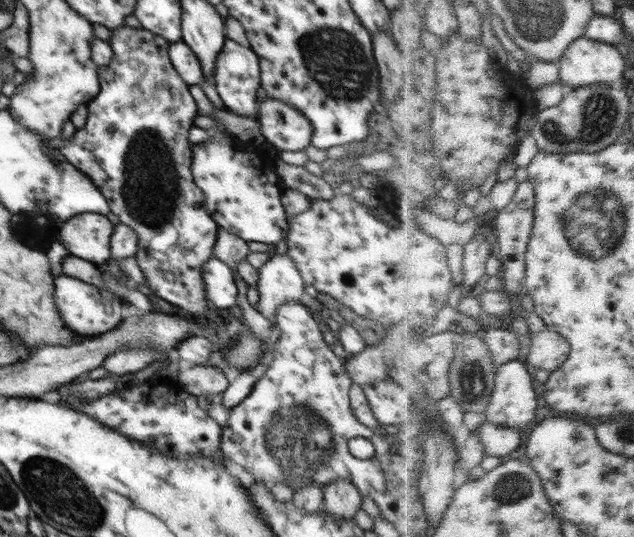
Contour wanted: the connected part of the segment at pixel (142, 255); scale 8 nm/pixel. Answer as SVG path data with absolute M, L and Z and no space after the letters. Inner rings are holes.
M123 26L119 29L110 30L111 38L108 41L112 48L112 61L106 67L98 69L98 79L100 82L100 91L95 95L89 103L87 103L87 118L84 126L76 129L75 133L67 141L53 139L46 141L48 147L58 147L65 159L70 162L78 171L82 171L86 177L89 177L96 187L102 192L102 195L108 200L110 211L114 215L118 215L121 223L128 225L137 233L137 253L135 256L138 268L142 271L147 286L154 294L166 300L171 305L178 305L188 313L194 315L202 315L202 313L212 313L209 310L209 300L207 299L206 284L203 279L204 265L213 258L213 250L217 241L217 233L219 232L217 223L210 217L209 212L205 210L204 194L202 190L194 183L191 174L192 165L192 143L188 140L188 131L192 129L194 119L198 115L198 107L196 101L189 91L189 85L182 81L182 78L174 69L170 55L168 55L170 42L166 41L162 36L155 35L146 29L133 29L132 27Z

